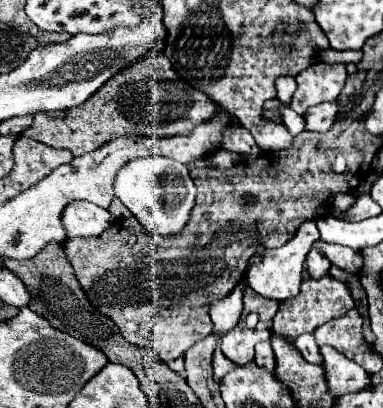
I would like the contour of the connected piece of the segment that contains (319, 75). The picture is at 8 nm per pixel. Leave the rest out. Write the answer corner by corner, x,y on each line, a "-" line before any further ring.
316,63
310,69
298,73
296,83
298,89
292,97
292,109
300,115
310,107
322,101
336,101
342,85
346,81
346,65
330,65
330,63

